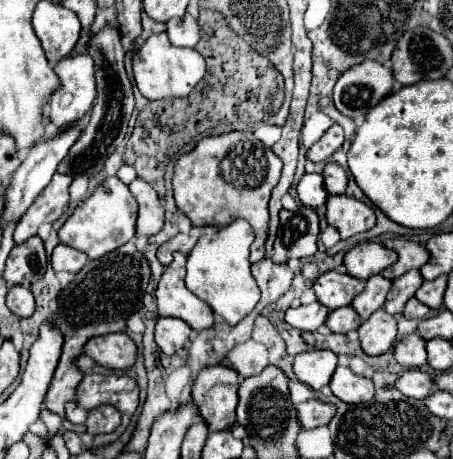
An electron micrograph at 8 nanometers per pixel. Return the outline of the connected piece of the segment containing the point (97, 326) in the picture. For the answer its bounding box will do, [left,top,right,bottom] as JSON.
[43,242,149,416]

